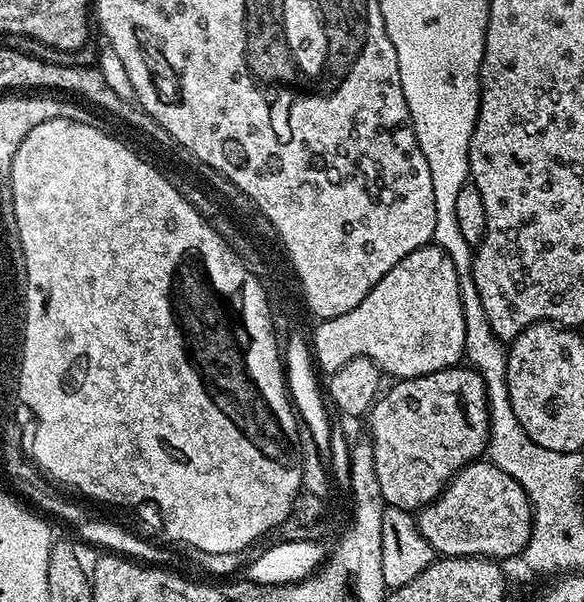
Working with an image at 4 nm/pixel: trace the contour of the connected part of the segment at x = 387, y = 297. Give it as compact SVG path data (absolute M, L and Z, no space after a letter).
M435 244L418 248L414 252L410 252L410 256L398 260L398 264L394 264L394 268L390 268L390 272L386 272L386 276L382 276L382 280L378 280L378 284L374 284L374 288L364 297L362 304L358 304L358 308L354 308L349 314L343 314L337 318L325 318L319 325L320 327L316 330L316 338L314 334L314 361L321 371L324 369L325 372L331 372L342 368L355 358L368 358L375 366L379 366L385 375L393 374L391 377L399 380L426 376L430 372L438 372L451 366L461 365L466 344L466 316L462 316L462 296L458 288L458 272L454 272L454 260L450 260L450 256L446 256L443 248Z

